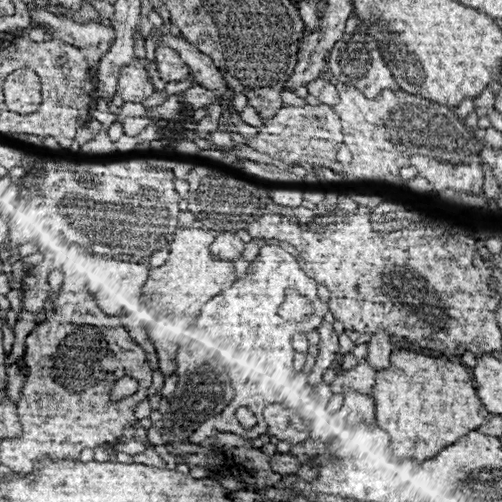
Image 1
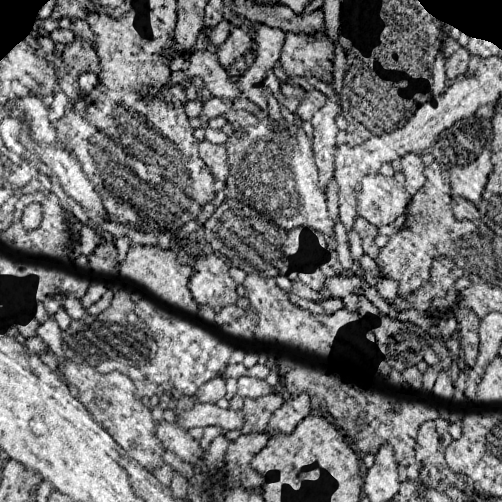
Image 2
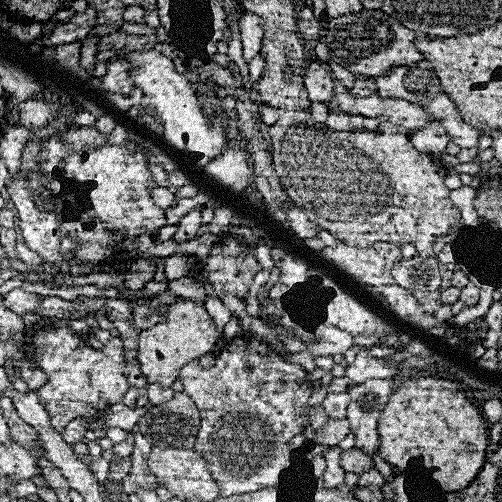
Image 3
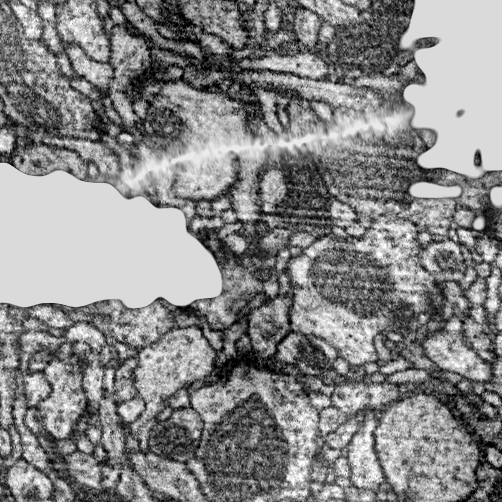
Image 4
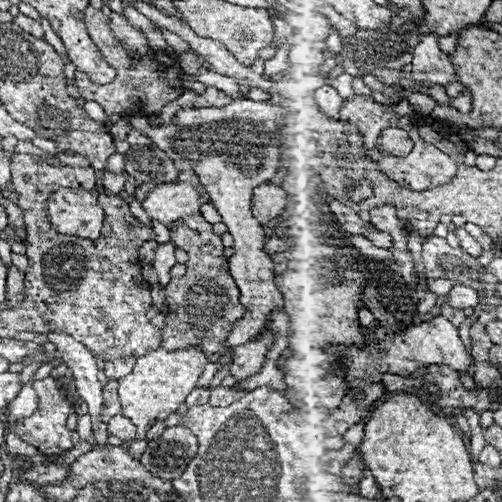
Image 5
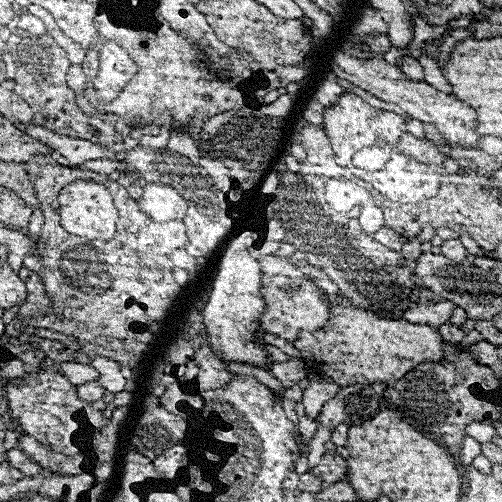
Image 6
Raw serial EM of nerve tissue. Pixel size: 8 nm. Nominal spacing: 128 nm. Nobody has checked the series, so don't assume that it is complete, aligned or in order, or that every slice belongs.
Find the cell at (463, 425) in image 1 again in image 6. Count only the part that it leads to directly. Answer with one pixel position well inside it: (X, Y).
(387, 457)

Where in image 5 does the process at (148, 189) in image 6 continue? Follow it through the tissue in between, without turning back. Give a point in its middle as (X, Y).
(166, 203)

